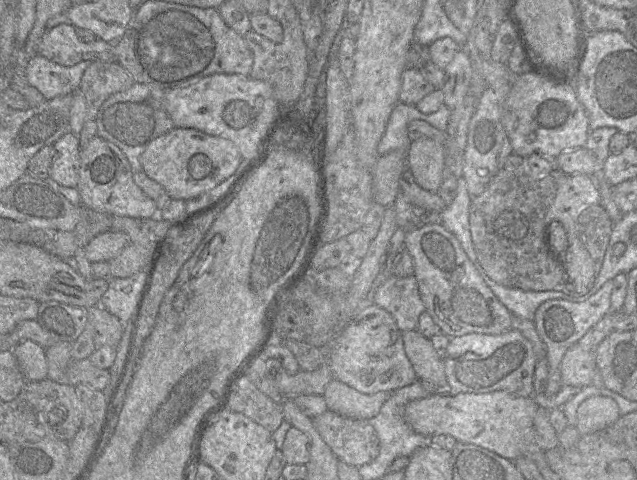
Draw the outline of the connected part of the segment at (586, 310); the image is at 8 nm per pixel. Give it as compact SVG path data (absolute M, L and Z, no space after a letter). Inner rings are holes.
M608 280L602 287L583 302L572 302L564 299L552 299L543 302L534 314L534 325L537 333L546 346L546 360L550 372L546 395L556 394L563 386L560 375L560 363L569 347L576 344L600 319L611 312L611 292L613 280Z

